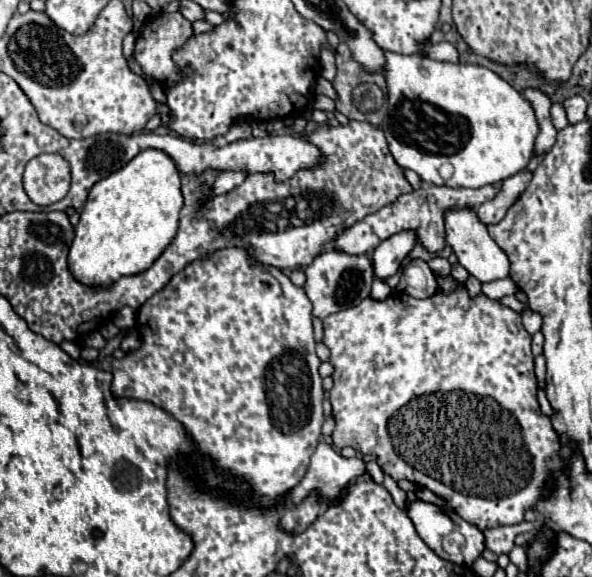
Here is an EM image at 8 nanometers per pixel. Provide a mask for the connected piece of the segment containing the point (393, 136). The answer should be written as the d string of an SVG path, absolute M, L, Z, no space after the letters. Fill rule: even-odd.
M384 53L384 77L388 85L388 113L382 131L388 139L388 147L396 163L404 169L412 169L422 181L446 187L478 189L504 181L520 173L532 159L534 139L538 135L538 123L530 103L504 79L480 65L468 63L442 63L426 55L400 55ZM450 163L454 173L444 181L438 169Z

